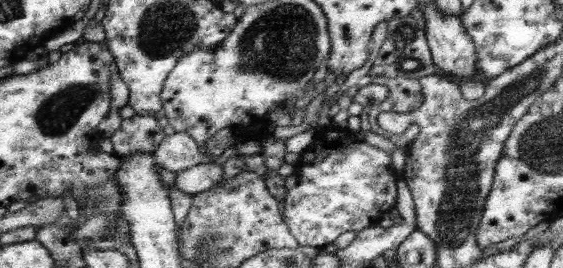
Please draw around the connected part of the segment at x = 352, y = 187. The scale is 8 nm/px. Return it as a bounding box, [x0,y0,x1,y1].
[281,124,400,249]

